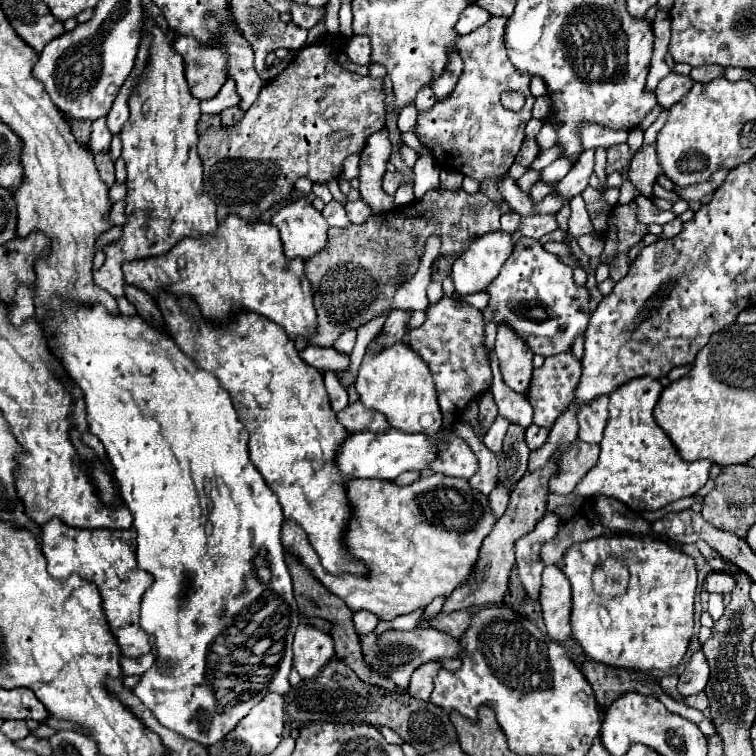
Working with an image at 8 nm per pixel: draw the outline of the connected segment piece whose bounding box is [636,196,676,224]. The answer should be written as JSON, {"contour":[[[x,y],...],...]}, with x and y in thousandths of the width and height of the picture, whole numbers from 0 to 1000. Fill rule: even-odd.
{"contour":[[[844,259],[841,262],[841,270],[844,270],[844,291],[849,296],[881,296],[886,291],[894,288],[894,283],[886,278],[886,280],[876,280],[870,278],[857,262],[852,259]]]}

